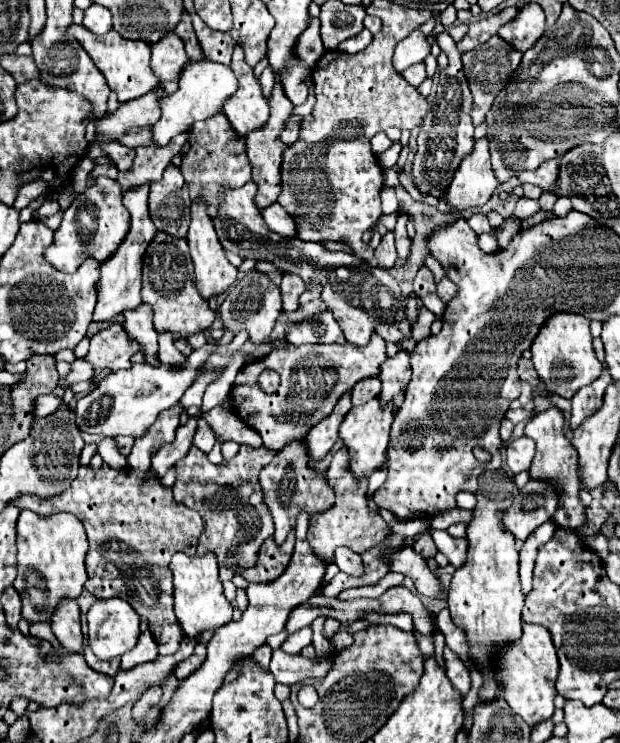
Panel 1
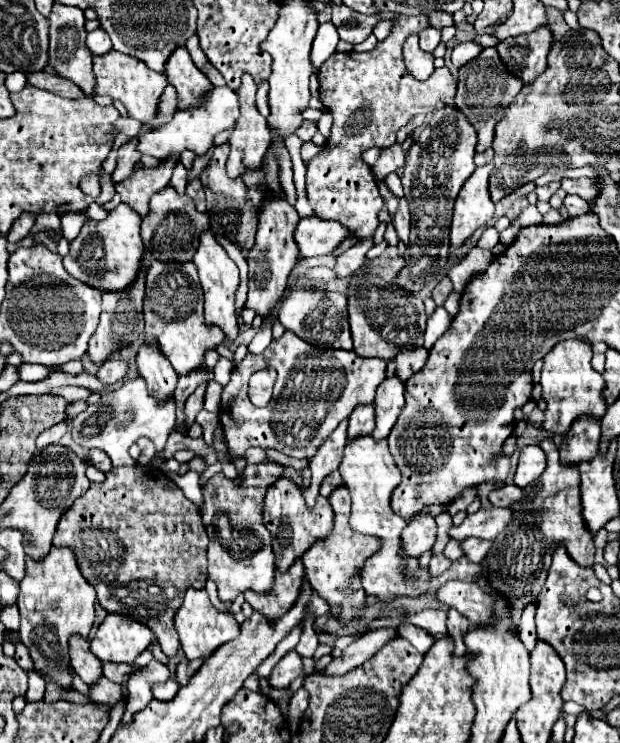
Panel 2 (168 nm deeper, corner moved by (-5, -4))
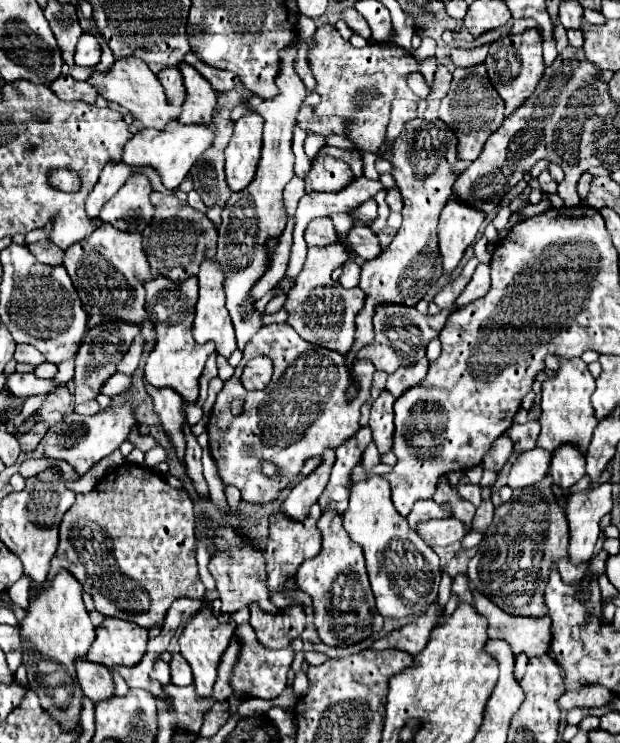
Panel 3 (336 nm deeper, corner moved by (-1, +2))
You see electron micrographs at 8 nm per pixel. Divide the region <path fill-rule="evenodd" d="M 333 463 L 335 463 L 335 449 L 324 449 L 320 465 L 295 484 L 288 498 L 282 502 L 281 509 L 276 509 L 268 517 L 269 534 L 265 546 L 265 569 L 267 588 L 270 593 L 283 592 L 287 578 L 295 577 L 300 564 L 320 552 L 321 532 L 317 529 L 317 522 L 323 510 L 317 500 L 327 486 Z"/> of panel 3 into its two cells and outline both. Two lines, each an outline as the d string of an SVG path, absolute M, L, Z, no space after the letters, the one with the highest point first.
M324 449L320 465L295 484L288 498L282 502L281 511L287 517L293 521L303 521L308 517L310 507L317 503L318 497L327 486L333 463L335 449Z
M318 503L310 507L308 517L303 521L293 521L281 511L276 509L270 517L269 534L265 546L265 569L267 573L267 588L270 593L283 592L287 578L295 577L300 564L310 559L321 549L321 532L317 529L317 522L322 516L323 510Z

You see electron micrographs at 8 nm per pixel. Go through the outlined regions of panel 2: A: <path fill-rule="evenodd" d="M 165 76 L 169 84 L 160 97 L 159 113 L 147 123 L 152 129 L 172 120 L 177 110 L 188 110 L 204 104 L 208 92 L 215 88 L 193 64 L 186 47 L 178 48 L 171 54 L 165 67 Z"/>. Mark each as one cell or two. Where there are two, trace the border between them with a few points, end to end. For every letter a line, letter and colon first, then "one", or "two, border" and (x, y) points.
A: two, border (169, 82), (176, 90), (177, 107), (179, 109)

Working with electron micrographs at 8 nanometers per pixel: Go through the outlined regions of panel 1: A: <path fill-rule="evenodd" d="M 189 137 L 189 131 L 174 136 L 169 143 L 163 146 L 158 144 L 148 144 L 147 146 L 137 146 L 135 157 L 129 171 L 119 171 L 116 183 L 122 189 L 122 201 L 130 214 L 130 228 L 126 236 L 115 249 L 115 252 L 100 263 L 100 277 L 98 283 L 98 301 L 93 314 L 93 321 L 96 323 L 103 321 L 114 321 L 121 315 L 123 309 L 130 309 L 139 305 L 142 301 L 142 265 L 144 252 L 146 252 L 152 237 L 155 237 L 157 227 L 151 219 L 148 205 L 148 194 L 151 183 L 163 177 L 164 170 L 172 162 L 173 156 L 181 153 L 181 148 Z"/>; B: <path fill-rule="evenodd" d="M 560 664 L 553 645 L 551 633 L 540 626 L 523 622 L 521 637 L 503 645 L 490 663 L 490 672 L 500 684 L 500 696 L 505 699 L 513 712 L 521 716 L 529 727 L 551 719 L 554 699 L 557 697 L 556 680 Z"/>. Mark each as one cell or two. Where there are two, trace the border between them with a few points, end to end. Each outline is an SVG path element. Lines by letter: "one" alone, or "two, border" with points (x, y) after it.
A: two, border (149, 185), (146, 182), (140, 183), (122, 191)
B: one

